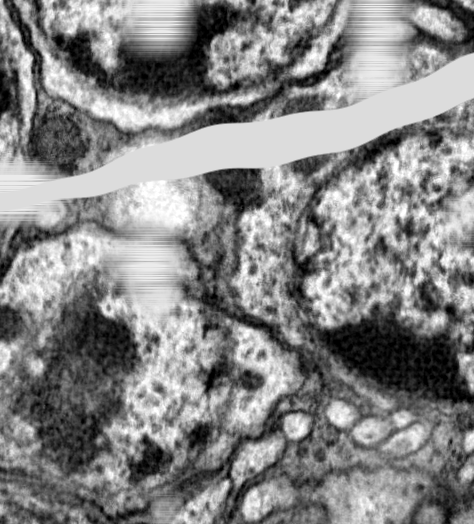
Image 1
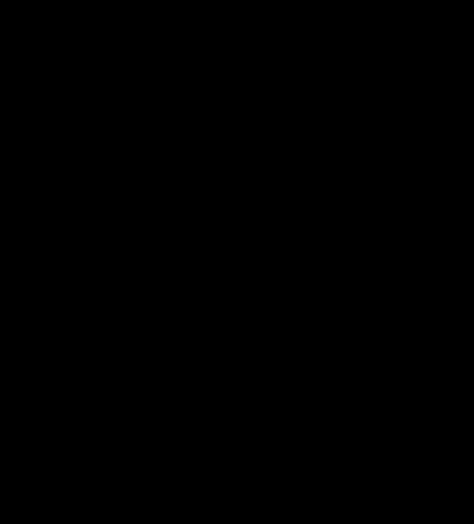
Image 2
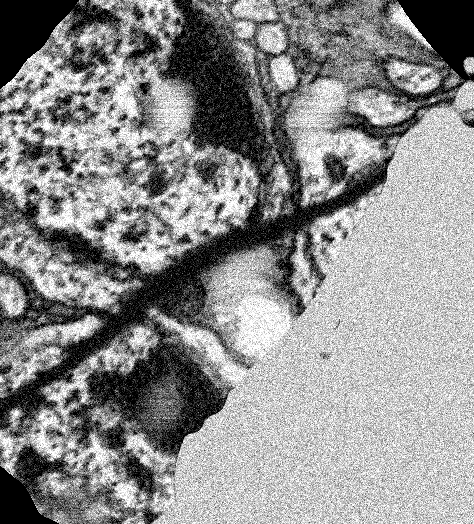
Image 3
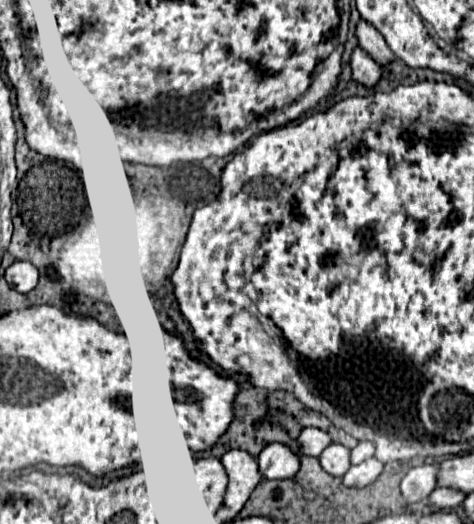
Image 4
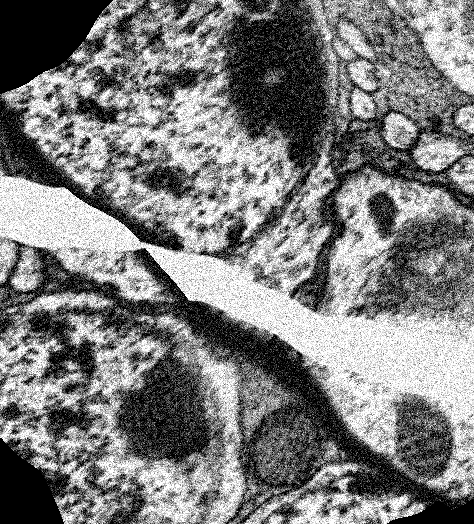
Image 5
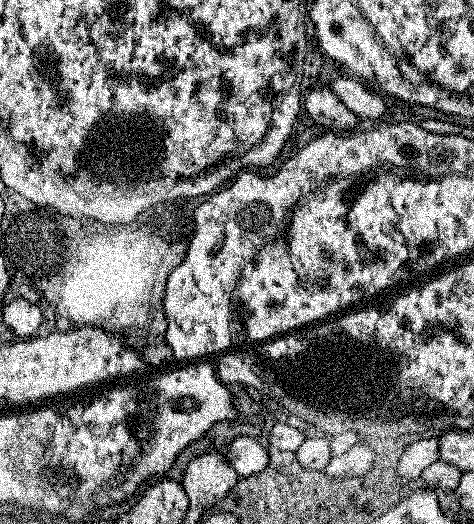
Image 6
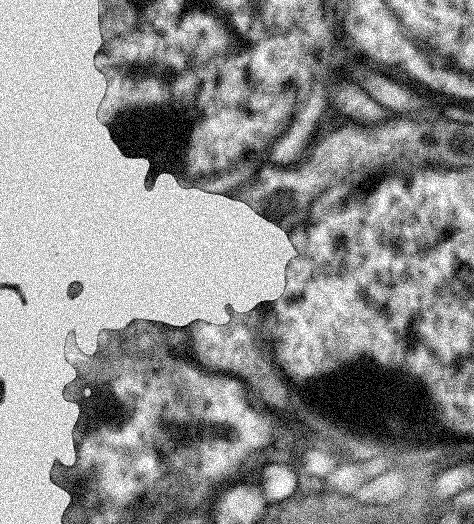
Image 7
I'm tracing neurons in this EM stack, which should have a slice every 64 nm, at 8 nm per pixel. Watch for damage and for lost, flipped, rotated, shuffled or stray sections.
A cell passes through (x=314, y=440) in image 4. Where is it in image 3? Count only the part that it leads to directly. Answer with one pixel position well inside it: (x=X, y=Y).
(x=284, y=75)

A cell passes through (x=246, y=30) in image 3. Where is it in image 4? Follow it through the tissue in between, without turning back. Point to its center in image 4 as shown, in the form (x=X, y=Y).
(x=364, y=451)

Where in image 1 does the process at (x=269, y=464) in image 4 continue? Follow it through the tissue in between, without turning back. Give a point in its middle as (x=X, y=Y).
(x=296, y=427)

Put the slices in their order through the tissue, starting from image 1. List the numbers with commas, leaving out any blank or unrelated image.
1, 3, 7, 6, 5, 4

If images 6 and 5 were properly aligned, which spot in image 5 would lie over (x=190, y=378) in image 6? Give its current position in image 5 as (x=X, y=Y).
(x=351, y=209)

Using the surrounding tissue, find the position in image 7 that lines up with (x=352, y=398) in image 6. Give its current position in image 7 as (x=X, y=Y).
(x=380, y=425)

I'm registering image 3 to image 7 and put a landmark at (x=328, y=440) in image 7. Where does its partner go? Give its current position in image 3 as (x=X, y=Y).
(x=267, y=88)

